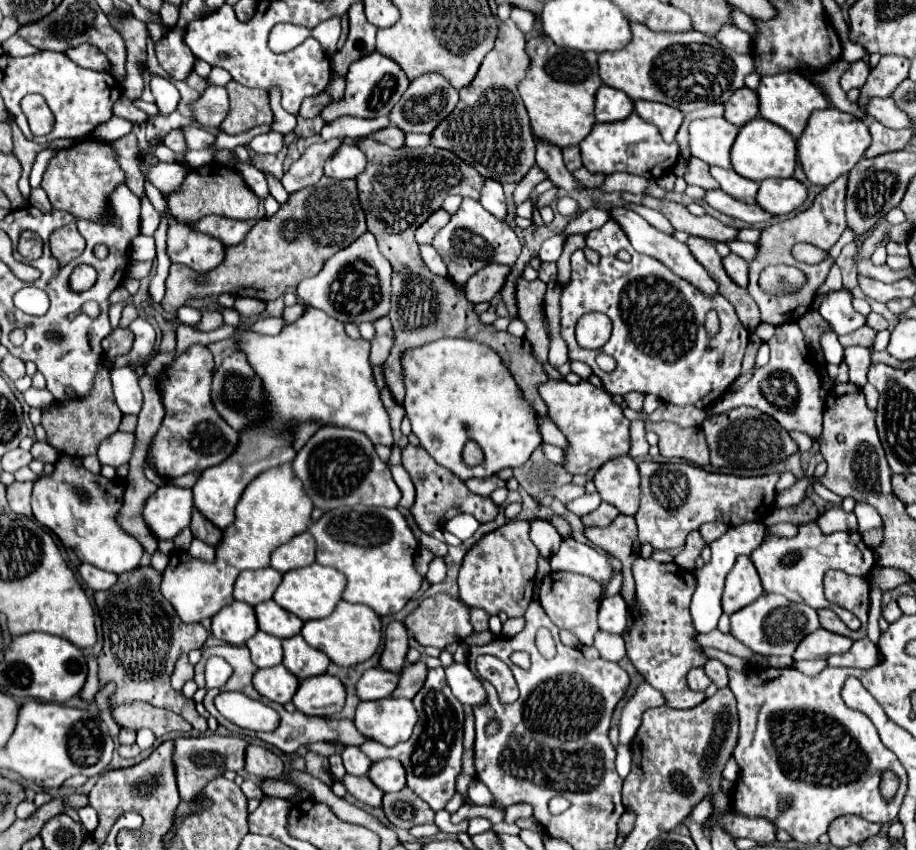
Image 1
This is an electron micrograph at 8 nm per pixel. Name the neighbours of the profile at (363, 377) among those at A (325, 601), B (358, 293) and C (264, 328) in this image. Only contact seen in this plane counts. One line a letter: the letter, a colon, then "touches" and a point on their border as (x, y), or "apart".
A: apart
B: touches (326, 313)
C: touches (267, 334)

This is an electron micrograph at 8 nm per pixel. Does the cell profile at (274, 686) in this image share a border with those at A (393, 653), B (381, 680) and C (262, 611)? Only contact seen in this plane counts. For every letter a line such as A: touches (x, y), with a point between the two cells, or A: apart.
A: apart
B: apart
C: apart

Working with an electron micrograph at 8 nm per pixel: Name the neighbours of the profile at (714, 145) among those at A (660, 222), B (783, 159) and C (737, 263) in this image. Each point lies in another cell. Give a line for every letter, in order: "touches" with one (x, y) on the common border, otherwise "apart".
A: apart
B: touches (731, 148)
C: apart

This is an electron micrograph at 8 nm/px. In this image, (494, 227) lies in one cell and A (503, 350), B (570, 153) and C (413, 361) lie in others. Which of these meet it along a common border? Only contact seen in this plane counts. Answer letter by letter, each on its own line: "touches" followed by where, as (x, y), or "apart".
A: touches (454, 282)
B: apart
C: apart

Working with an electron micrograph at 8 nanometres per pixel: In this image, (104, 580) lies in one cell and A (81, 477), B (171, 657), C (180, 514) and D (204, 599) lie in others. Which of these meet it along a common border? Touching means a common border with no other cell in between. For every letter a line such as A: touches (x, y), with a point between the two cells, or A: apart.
A: touches (101, 568)
B: touches (108, 588)
C: apart
D: apart

